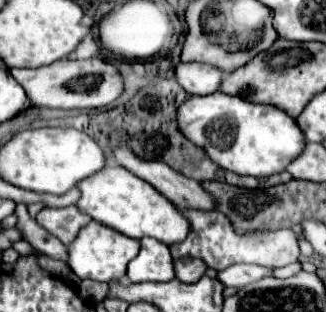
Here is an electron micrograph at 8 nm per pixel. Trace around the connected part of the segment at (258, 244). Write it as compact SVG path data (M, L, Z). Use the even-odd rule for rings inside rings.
M183 211L187 219L191 221L191 233L187 235L185 241L171 245L171 255L173 259L179 257L199 257L203 259L211 269L223 271L229 265L235 263L255 263L255 265L267 265L267 267L285 267L293 261L299 261L299 245L297 237L291 229L257 229L257 231L247 231L243 237L239 233L231 233L225 229L235 229L231 221L219 213L219 211Z

